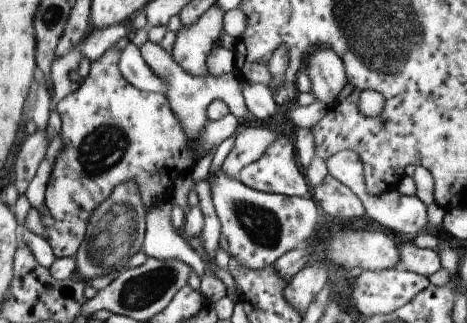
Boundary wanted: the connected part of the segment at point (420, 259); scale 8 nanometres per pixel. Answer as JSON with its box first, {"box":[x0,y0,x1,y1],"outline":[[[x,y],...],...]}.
{"box":[393,233,441,277],"outline":[[[393,233],[393,237],[397,243],[397,251],[399,251],[399,261],[397,261],[395,269],[407,271],[407,273],[417,273],[423,277],[429,277],[441,269],[441,259],[439,259],[437,251],[415,247],[413,237],[403,237],[403,235],[395,235],[395,233]]]}

